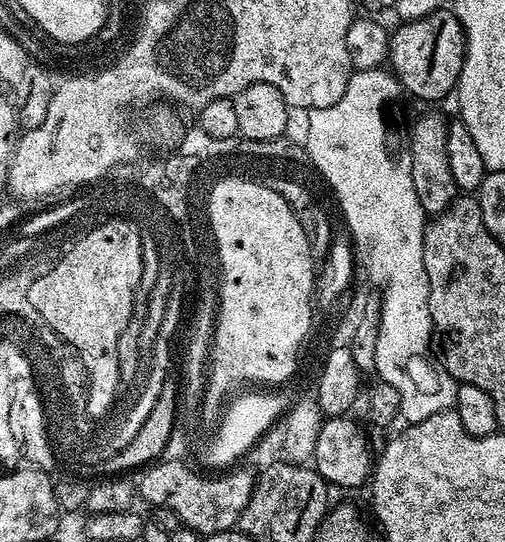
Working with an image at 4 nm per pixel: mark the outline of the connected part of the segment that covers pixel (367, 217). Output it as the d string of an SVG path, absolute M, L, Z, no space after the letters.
M384 67L372 68L371 70L356 70L350 75L347 82L347 90L343 90L343 98L339 98L339 102L335 102L326 108L309 109L310 118L308 119L308 137L307 142L303 146L304 150L311 150L313 159L317 160L317 168L324 168L325 176L329 176L329 180L336 184L333 196L335 200L341 203L341 212L345 215L344 223L347 225L352 239L355 241L356 247L365 251L365 260L369 263L369 280L375 287L381 288L379 299L381 302L381 321L379 322L379 330L377 331L377 341L375 342L375 362L377 363L376 375L382 381L391 386L395 386L395 390L399 390L399 402L401 403L400 419L406 425L412 426L429 420L431 414L436 412L447 412L453 408L453 403L457 397L457 381L445 371L444 367L439 366L433 361L433 356L429 353L429 335L434 335L433 319L429 313L429 283L427 282L427 270L423 266L423 242L425 241L425 226L427 223L427 213L423 210L423 206L419 202L419 198L415 194L415 186L409 177L408 167L399 165L393 161L393 156L389 153L389 132L385 129L385 107L396 98L402 95L403 89L397 83L396 76L392 71L386 70Z

